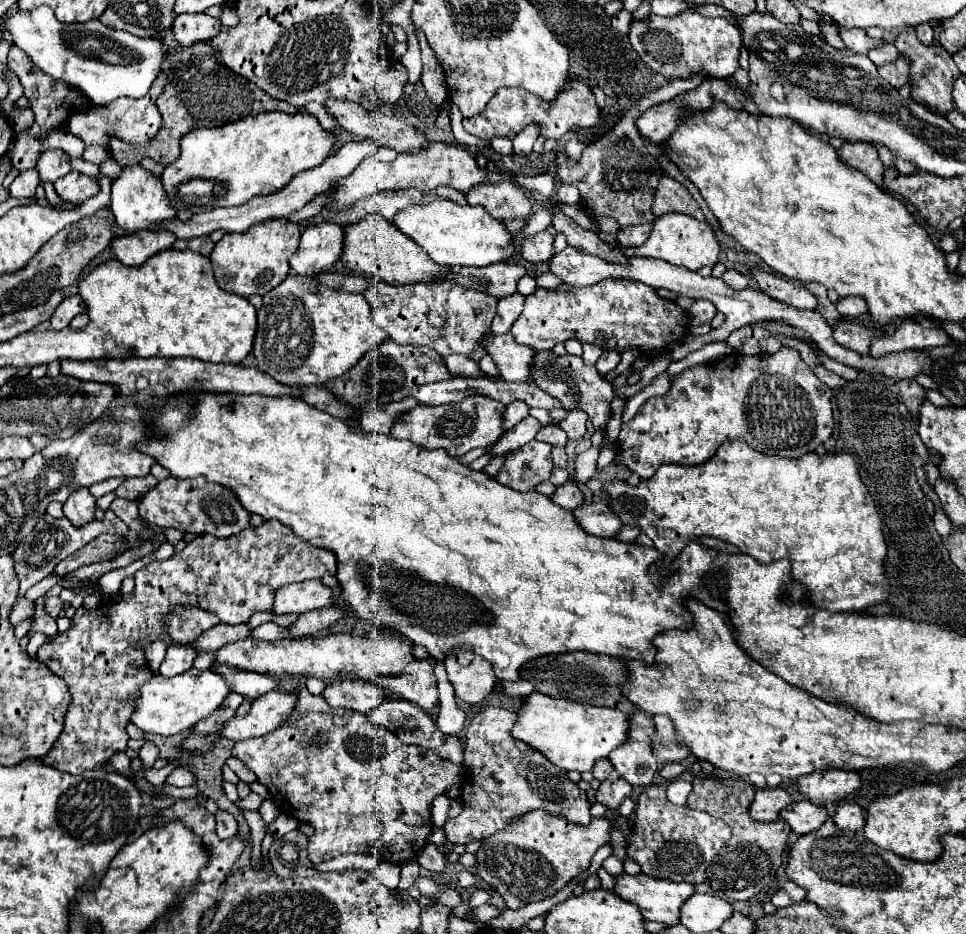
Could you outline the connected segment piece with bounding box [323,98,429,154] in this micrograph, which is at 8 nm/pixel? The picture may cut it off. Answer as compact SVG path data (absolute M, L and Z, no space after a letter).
M329 98L325 100L323 104L327 108L327 112L335 118L335 122L345 128L347 132L355 134L357 138L375 138L379 144L387 146L387 148L393 148L397 150L399 154L417 154L421 150L425 150L429 146L429 138L425 136L425 132L417 130L415 126L407 124L405 120L399 120L399 118L391 118L391 116L383 116L377 112L367 112L361 104L355 104L351 100L339 100L339 98Z

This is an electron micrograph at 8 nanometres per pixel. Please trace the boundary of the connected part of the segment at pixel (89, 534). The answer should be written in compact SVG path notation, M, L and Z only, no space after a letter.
M109 508L107 512L105 512L105 518L101 520L101 522L89 522L87 526L81 526L81 528L77 528L77 526L71 526L71 522L67 522L67 518L53 518L53 516L49 516L49 514L45 514L39 522L37 522L37 526L35 526L35 530L21 542L21 546L13 552L13 558L15 558L15 572L17 572L17 576L19 576L19 594L17 599L24 596L27 590L31 588L31 586L35 586L39 580L43 580L45 576L49 576L51 572L53 572L53 568L57 566L57 562L61 562L63 558L67 558L67 556L71 556L73 552L77 552L79 548L83 548L87 542L91 542L93 538L97 538L99 534L105 534L105 532L109 532L109 534L121 534L121 536L125 536L127 534L127 524L123 522L123 520L119 520L115 514L113 514L113 510Z

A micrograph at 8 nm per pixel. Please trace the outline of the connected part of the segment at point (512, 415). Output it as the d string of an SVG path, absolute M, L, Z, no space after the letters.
M513 400L505 410L507 430L513 428L517 422L521 422L525 416L529 416L529 406L525 406L525 402L521 402L521 400Z

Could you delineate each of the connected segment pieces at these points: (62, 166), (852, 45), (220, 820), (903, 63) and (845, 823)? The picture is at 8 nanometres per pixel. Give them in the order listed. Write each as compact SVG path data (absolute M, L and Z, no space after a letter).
M43 150L43 154L37 160L35 170L39 172L41 182L55 182L57 178L71 172L69 156L63 150Z
M839 28L839 36L841 40L847 44L849 50L853 50L855 54L867 54L869 50L881 46L883 40L873 40L867 36L867 32L863 28L853 28L853 30L847 30L847 28Z
M219 808L219 812L215 814L215 820L217 820L215 832L217 832L219 838L231 838L237 832L237 822L235 822L235 818L229 812Z
M899 54L899 58L895 62L889 62L889 64L883 64L879 66L879 74L895 88L901 88L909 82L909 74L911 74L911 64L907 58L903 58Z
M841 804L835 812L835 824L841 830L851 830L851 832L859 832L865 826L865 818L863 818L863 810L857 804Z

